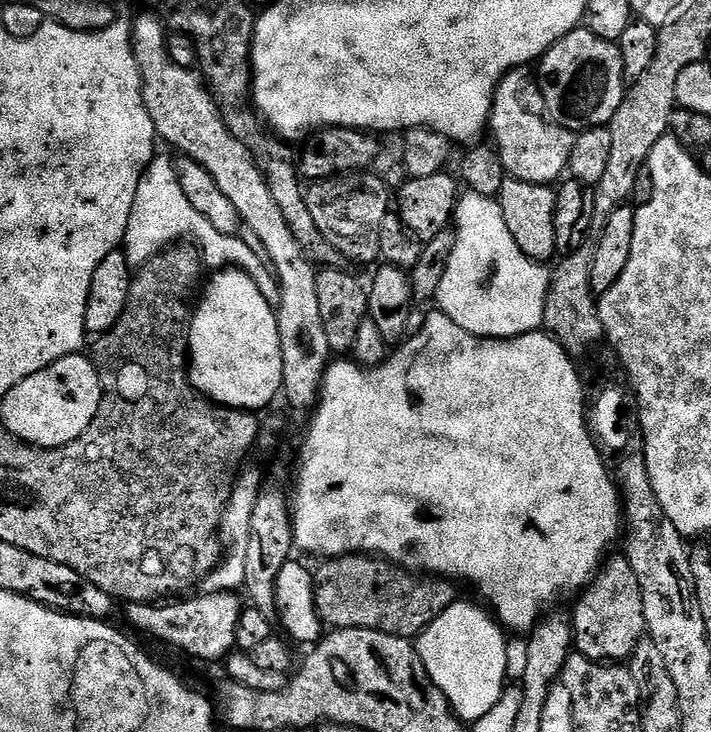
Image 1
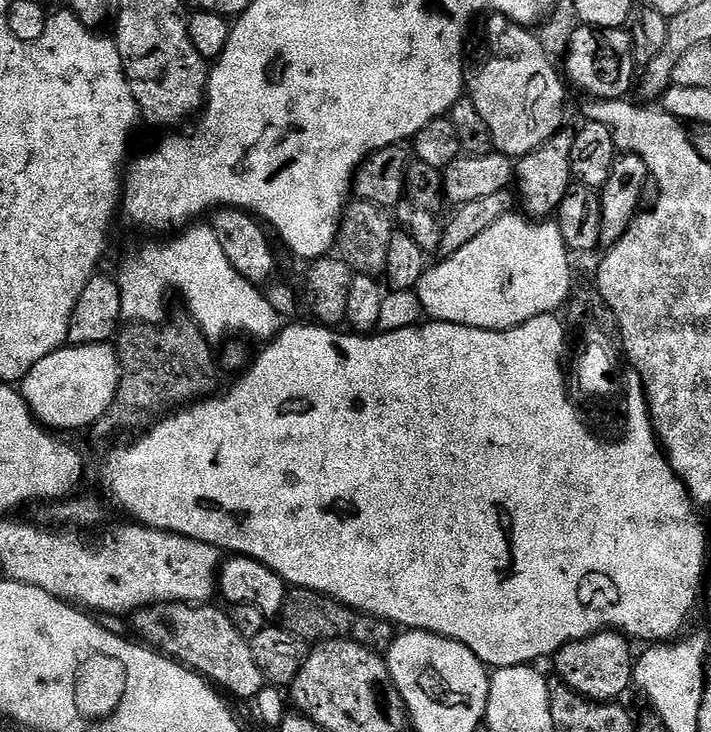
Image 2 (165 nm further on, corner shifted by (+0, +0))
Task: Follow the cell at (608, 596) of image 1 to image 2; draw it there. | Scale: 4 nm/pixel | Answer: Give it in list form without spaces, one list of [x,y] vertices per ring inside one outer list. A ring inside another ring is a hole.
[[[609,630],[599,632],[596,636],[589,636],[586,640],[575,640],[556,651],[555,675],[560,683],[567,688],[573,688],[580,696],[588,700],[601,702],[616,702],[620,695],[634,684],[634,652],[628,649],[629,637]]]

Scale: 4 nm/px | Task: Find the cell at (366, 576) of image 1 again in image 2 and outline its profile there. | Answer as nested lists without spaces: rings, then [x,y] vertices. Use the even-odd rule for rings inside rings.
[[[292,588],[289,591],[278,620],[287,632],[312,646],[326,640],[353,640],[384,654],[394,639],[394,628],[388,621],[365,616],[363,612],[356,612],[339,602],[330,602],[329,597],[309,588]]]

